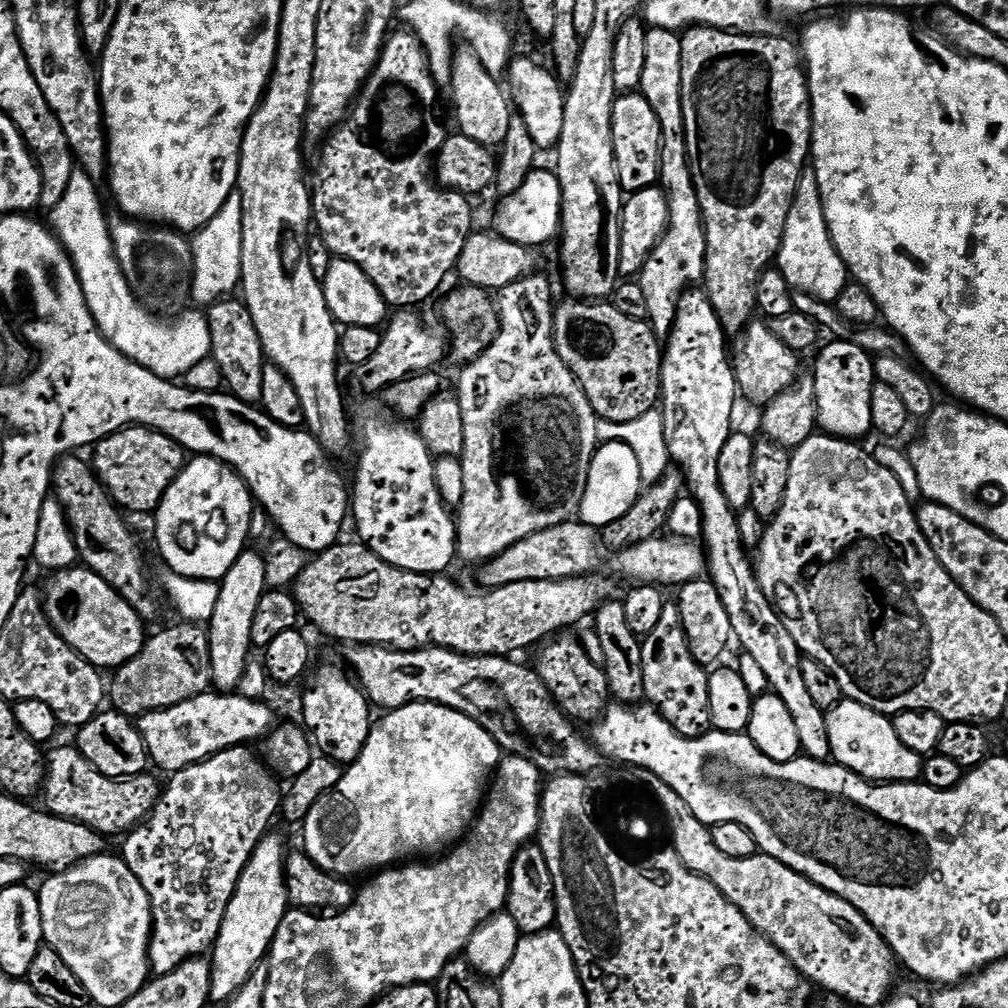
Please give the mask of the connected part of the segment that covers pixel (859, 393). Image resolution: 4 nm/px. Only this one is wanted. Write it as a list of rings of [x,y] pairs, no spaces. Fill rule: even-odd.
[[[833,339],[819,349],[820,357],[816,360],[816,415],[819,427],[827,435],[842,440],[859,441],[859,436],[873,431],[870,418],[870,394],[872,385],[877,383],[874,360],[851,340]],[[825,346],[825,348],[824,348]],[[824,348],[824,349],[823,349]]]

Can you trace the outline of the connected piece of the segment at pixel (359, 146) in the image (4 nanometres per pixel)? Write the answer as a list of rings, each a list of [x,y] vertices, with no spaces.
[[[393,31],[388,39],[384,41],[384,51],[380,53],[380,60],[376,64],[376,69],[370,74],[370,78],[364,84],[364,89],[356,97],[348,119],[328,137],[323,145],[320,156],[320,177],[316,180],[316,188],[311,189],[312,215],[314,224],[318,230],[318,236],[324,240],[325,246],[329,249],[333,257],[349,260],[356,263],[381,292],[388,306],[396,310],[412,310],[423,300],[428,300],[444,284],[444,279],[448,275],[457,271],[459,256],[462,254],[464,243],[473,234],[472,227],[472,204],[473,201],[465,196],[463,192],[445,190],[436,183],[432,175],[434,172],[434,161],[438,153],[442,150],[444,143],[448,141],[450,129],[444,125],[444,116],[440,113],[440,92],[441,89],[436,83],[436,78],[432,74],[432,66],[428,62],[428,55],[424,53],[424,45],[411,31]]]

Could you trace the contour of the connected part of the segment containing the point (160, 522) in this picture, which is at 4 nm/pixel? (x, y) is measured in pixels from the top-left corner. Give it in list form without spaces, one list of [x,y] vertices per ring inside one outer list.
[[[193,455],[178,474],[178,478],[166,490],[160,507],[154,513],[156,519],[156,544],[160,547],[160,556],[167,567],[180,576],[188,576],[191,580],[221,581],[224,575],[234,566],[240,553],[245,551],[248,531],[252,528],[252,508],[254,497],[252,491],[244,483],[229,464],[223,464],[212,456]]]

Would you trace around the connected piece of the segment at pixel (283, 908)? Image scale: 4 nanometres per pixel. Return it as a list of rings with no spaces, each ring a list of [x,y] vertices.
[[[269,834],[260,839],[250,862],[242,870],[234,898],[230,898],[230,906],[226,906],[222,930],[210,953],[213,1001],[231,1000],[257,968],[265,963],[278,934],[278,926],[282,926],[282,918],[290,911],[288,884],[284,881],[285,859],[283,838]]]

